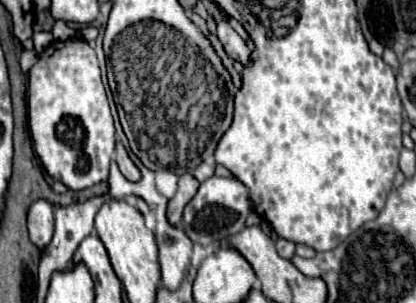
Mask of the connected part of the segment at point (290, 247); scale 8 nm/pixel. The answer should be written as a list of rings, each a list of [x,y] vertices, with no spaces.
[[[277,238],[275,246],[277,246],[277,252],[279,252],[283,258],[287,258],[287,260],[291,260],[291,258],[293,258],[293,254],[295,254],[295,244],[291,244],[289,240]]]

